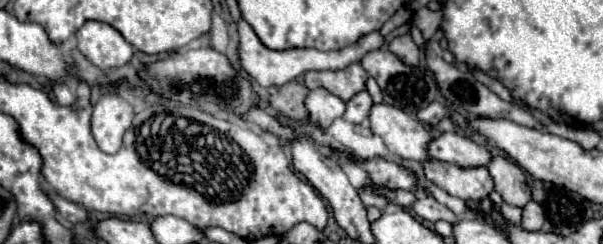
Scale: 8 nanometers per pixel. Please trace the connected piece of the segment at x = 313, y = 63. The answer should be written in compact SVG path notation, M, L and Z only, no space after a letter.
M239 22L239 32L241 32L241 44L239 44L241 64L247 70L247 74L251 78L255 78L265 88L287 84L287 82L299 78L301 74L305 74L309 70L343 70L345 66L359 62L367 52L379 50L379 48L385 46L385 36L381 32L373 32L373 34L367 34L365 38L361 38L357 44L347 46L343 50L335 50L335 52L321 52L321 50L315 50L315 48L293 48L293 50L277 52L277 50L265 48L247 22Z

